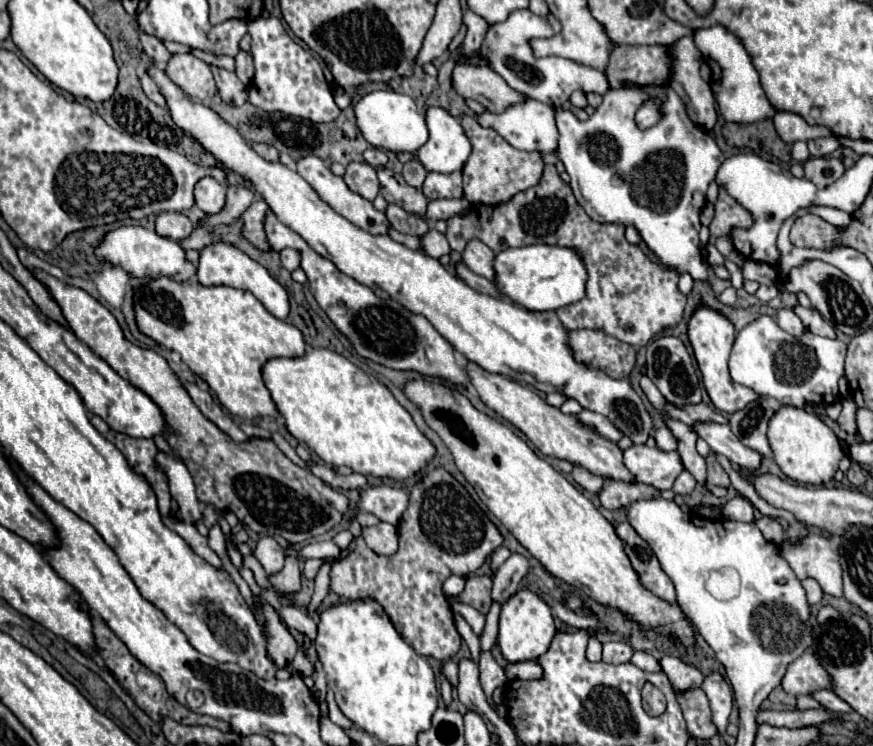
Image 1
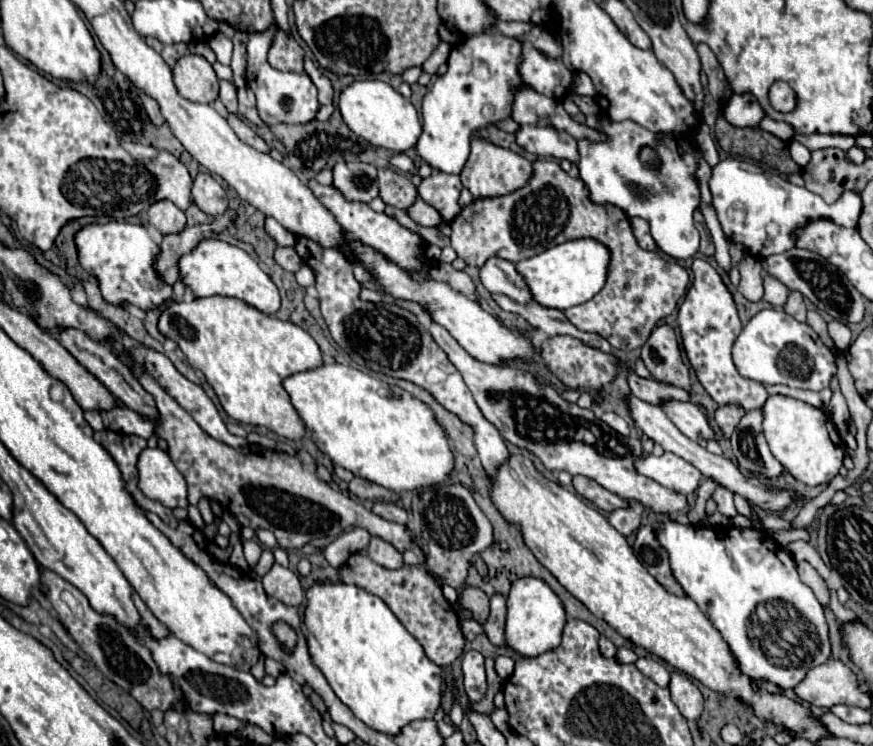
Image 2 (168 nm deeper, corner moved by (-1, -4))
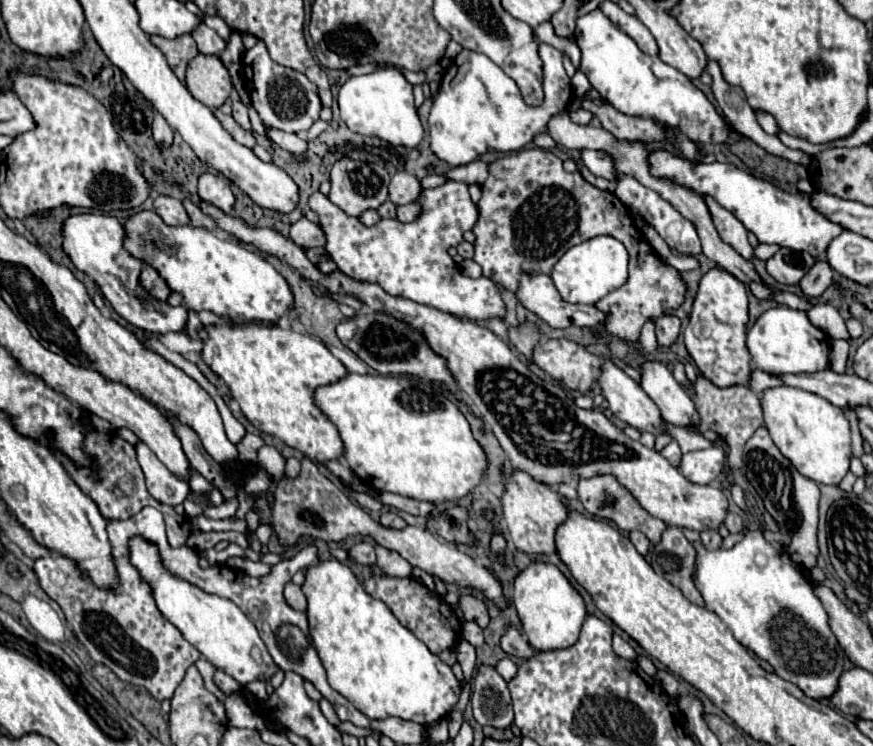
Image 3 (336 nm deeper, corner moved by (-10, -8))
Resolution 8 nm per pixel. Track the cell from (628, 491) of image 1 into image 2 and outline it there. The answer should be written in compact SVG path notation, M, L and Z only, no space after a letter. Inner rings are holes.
M627 502L625 508L617 508L617 510L609 512L607 520L609 520L609 524L611 524L615 530L619 530L623 536L629 536L629 534L633 534L633 532L639 528L643 510L645 510L643 504L639 504L639 502Z

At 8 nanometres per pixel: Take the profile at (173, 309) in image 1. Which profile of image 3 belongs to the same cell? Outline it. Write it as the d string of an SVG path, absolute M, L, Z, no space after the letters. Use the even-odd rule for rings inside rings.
M260 324L206 326L202 358L228 384L234 400L258 430L278 436L314 462L342 458L344 444L338 428L314 404L314 392L318 386L342 380L348 372L322 340Z

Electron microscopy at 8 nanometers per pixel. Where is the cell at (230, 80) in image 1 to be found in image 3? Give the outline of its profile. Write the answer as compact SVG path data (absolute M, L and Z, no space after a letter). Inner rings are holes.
M236 100L236 102L232 102L232 116L234 116L234 120L244 128L244 130L252 130L252 126L250 126L250 118L248 118L248 110L246 110L246 106L240 102L240 100Z

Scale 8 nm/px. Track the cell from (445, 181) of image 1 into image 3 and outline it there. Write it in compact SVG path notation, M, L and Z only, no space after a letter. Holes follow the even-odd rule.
M446 182L438 188L424 189L417 202L422 211L418 220L402 224L398 220L380 220L366 228L358 218L346 216L334 206L328 196L314 192L308 206L318 214L320 226L326 234L326 250L338 268L362 282L380 284L388 294L402 296L418 304L434 306L442 312L450 312L468 320L504 318L506 304L498 286L490 278L468 278L454 264L448 254L450 246L460 244L466 230L472 230L478 220L478 206L470 200L468 186L464 182Z

